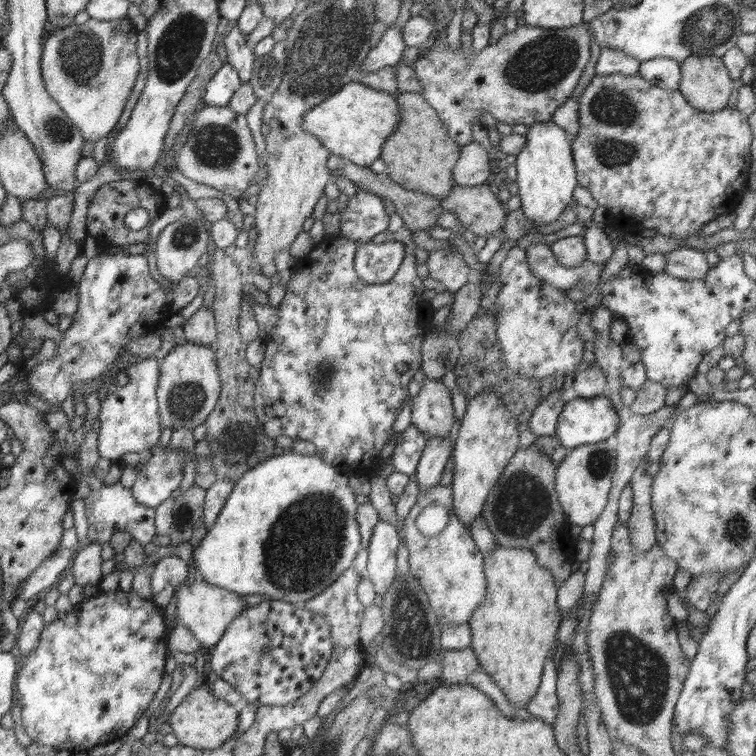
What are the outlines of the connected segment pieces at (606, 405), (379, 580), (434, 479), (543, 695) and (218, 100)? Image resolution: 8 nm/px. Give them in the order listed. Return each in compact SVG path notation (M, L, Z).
M603 394L594 398L576 397L563 406L557 420L556 436L563 447L612 441L619 425L615 406Z
M380 519L374 525L374 534L368 546L368 566L366 578L372 582L375 592L384 596L392 580L396 578L396 562L399 544L397 528Z
M449 434L427 439L414 474L419 492L439 484L446 463L452 457L452 447Z
M560 652L554 654L554 658L548 657L545 660L544 674L538 686L536 694L533 699L525 704L525 708L534 717L541 718L548 724L555 723L555 718L558 714L559 700L557 697L557 655Z
M225 62L208 82L204 103L208 107L227 107L240 86L242 86L242 82L238 72L234 71L232 65Z

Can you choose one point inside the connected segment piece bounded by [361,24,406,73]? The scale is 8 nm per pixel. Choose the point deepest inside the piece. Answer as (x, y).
(389, 50)

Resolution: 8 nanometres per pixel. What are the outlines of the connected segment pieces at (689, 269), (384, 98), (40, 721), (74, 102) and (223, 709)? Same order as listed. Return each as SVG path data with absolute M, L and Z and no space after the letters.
M685 246L667 252L665 257L665 272L679 279L701 279L707 275L710 268L703 251Z
M358 81L350 82L324 103L318 104L302 117L302 130L312 134L332 154L343 156L358 166L369 167L380 158L386 139L398 125L396 95L368 88Z
M118 589L115 591L100 591L98 596L83 599L74 606L71 612L67 612L64 619L55 619L46 623L40 633L38 646L20 660L18 678L16 678L16 696L14 702L20 703L22 722L26 734L38 745L51 746L56 750L68 750L70 753L89 751L98 745L114 742L117 738L123 737L130 727L144 715L145 710L150 706L150 701L162 683L165 673L165 664L168 657L169 632L162 605L154 604L152 600L140 598L134 589L129 592Z
M128 16L107 21L91 18L83 24L73 22L64 28L57 29L44 42L41 74L46 91L78 128L86 142L95 143L107 137L118 124L140 70L136 48L137 34Z
M199 685L171 712L168 722L180 744L197 749L213 749L218 748L226 739L235 738L238 717L239 712L233 704L228 704Z

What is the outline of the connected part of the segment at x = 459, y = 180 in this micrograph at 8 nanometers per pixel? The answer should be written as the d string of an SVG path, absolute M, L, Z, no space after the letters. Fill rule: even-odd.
M475 141L460 148L459 159L453 168L455 184L476 186L490 183L494 178L490 164L491 156Z

